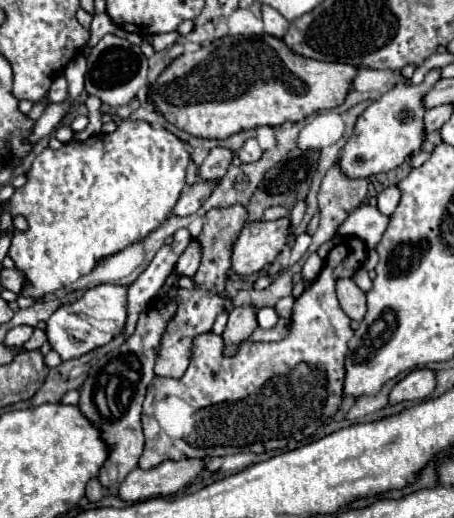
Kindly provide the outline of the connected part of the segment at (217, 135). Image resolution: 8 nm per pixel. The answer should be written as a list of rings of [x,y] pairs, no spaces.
[[[264,35],[264,37],[222,37],[212,43],[200,45],[192,53],[182,53],[164,71],[148,85],[148,99],[164,119],[176,125],[180,131],[186,131],[194,137],[204,139],[226,139],[238,131],[254,129],[260,125],[278,127],[284,121],[304,121],[316,111],[326,111],[340,105],[356,75],[356,67],[344,63],[324,63],[316,59],[300,57],[296,51],[288,49],[282,39]]]

